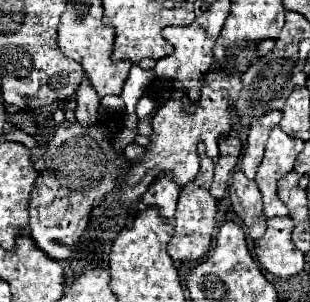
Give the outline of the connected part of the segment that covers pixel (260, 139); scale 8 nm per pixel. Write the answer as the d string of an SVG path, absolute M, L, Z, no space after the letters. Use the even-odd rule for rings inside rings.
M273 110L269 114L253 120L253 124L249 128L249 138L247 138L245 152L241 156L241 170L249 180L255 178L255 172L257 172L261 160L263 160L263 152L265 152L269 132L279 122L281 122L281 112L279 110Z

